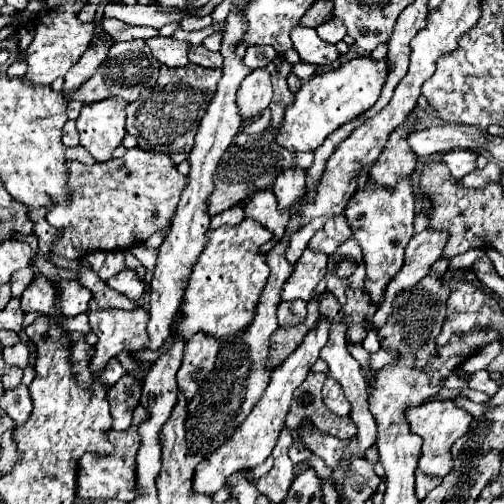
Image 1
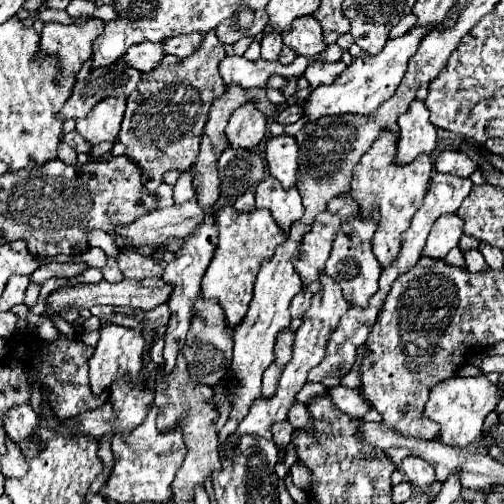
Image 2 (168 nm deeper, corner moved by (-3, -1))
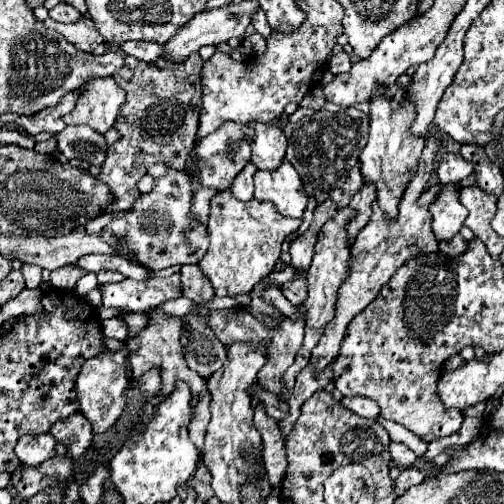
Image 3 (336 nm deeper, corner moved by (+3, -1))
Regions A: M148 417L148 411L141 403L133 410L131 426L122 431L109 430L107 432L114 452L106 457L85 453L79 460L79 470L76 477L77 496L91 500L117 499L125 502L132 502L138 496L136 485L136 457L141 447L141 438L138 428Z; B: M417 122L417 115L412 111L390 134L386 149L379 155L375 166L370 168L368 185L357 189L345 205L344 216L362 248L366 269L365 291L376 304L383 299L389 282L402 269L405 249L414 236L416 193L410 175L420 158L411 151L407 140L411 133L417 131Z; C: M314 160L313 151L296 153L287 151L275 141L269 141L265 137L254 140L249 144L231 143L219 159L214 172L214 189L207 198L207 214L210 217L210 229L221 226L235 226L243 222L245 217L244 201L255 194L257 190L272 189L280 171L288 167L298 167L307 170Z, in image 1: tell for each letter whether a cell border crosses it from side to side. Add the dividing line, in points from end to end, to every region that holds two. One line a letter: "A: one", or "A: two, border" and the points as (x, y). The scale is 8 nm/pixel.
A: one
B: two, border (409, 175), (401, 175), (391, 186), (377, 184), (369, 180)
C: two, border (242, 202), (231, 205), (210, 217)

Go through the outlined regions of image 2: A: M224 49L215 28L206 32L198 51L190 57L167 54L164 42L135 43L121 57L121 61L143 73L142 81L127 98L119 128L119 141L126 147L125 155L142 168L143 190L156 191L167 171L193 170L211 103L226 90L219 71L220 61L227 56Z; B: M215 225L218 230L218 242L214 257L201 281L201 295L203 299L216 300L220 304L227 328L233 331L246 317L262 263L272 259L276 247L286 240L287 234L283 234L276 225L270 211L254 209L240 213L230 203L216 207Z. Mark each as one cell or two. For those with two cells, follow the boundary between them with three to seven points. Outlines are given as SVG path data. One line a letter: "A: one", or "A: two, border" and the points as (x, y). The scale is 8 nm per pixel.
A: two, border (167, 54), (151, 70), (143, 73)
B: one

